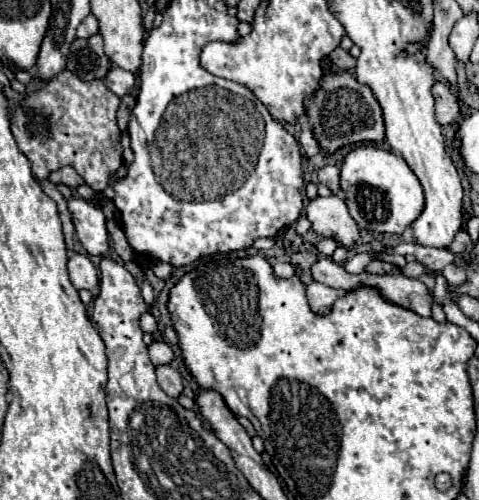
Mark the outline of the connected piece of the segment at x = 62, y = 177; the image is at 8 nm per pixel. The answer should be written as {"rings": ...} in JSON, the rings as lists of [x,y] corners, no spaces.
{"rings":[[[63,167],[63,169],[55,171],[55,173],[51,173],[49,179],[51,179],[53,183],[65,183],[65,185],[71,187],[71,189],[75,189],[75,187],[79,187],[79,185],[85,183],[85,181],[77,175],[77,171],[75,171],[73,167]]]}

